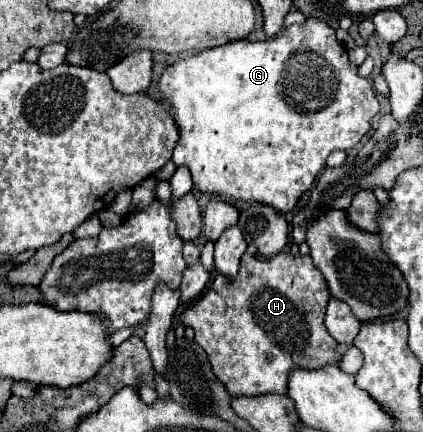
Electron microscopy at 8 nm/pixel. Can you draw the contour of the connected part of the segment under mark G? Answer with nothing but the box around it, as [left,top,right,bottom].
[158,16,380,212]

